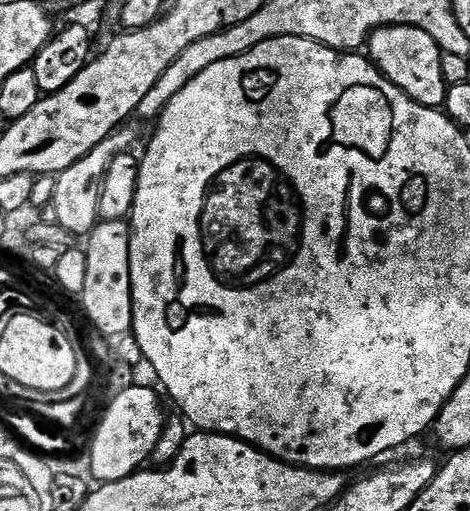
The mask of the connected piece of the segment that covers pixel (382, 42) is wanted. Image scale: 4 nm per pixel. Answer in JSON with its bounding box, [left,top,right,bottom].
[368,26,447,107]

